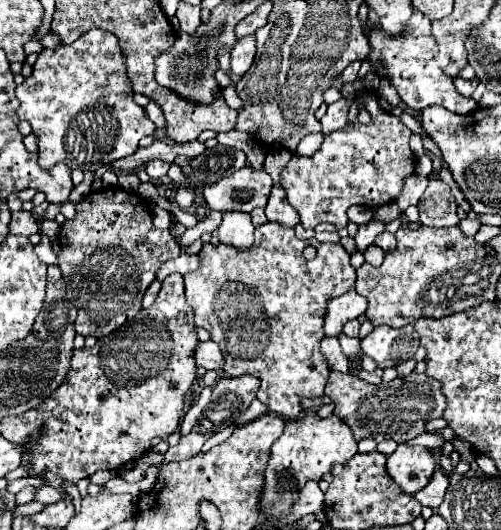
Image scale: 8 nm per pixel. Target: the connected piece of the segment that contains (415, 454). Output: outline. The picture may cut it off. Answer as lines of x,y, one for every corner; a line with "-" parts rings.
398,444
396,452
388,456
386,468
390,478
402,488
402,492
414,496
430,482
436,470
436,460
424,446

